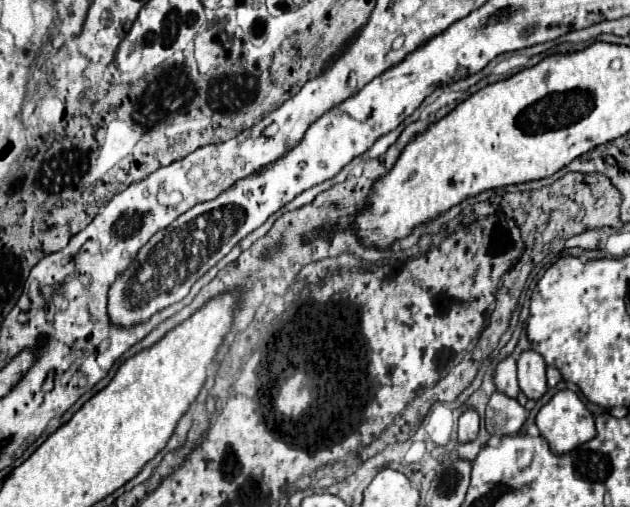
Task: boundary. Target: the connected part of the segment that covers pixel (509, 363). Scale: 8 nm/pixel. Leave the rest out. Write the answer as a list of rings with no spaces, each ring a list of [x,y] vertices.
[[[513,354],[507,356],[505,360],[501,360],[493,372],[493,380],[497,390],[505,392],[507,396],[517,396],[519,386],[517,386],[517,368],[515,368],[515,358]]]

